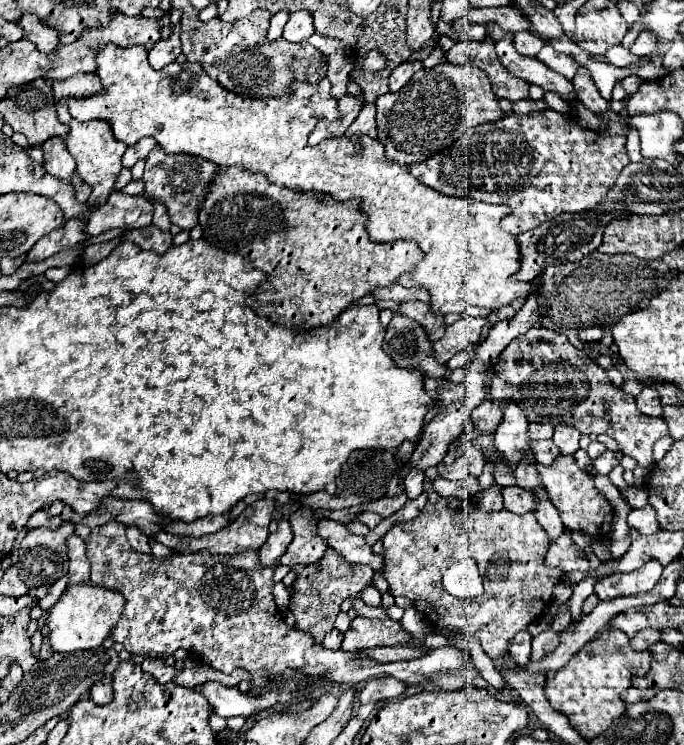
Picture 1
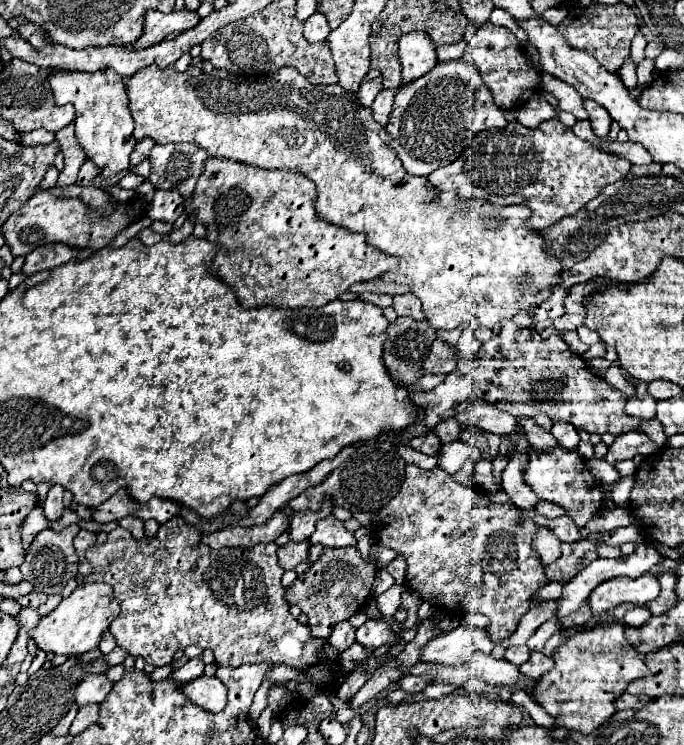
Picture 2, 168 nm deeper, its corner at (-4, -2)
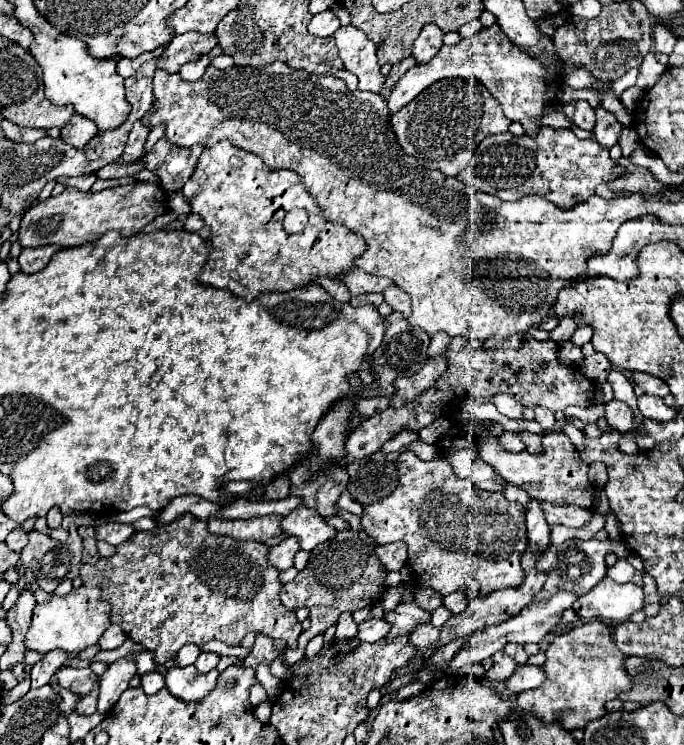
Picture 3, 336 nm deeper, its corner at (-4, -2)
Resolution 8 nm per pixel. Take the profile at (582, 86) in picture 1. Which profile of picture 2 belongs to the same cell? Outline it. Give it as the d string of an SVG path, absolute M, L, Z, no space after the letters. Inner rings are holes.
M584 100L584 108L590 116L594 134L596 136L608 136L608 130L610 130L610 124L612 124L612 118L608 116L608 110L600 108L600 104L596 104L594 100Z

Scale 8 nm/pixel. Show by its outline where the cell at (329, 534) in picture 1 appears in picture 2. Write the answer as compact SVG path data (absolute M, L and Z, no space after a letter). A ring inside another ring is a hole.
M328 516L324 520L320 520L316 524L316 530L314 534L310 536L310 542L316 544L324 544L324 546L330 546L330 548L344 548L344 546L356 546L356 538L352 532L348 532L344 528L344 524L334 518L334 516Z

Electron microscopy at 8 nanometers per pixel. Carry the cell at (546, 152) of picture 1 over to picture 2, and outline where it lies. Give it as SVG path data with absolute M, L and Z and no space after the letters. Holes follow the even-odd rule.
M550 118L540 128L508 122L506 128L476 134L464 154L450 166L434 170L428 182L440 192L456 192L460 200L480 198L498 206L524 204L532 211L526 226L541 231L564 216L576 214L608 184L624 178L630 166L626 158L598 150L590 142L580 140L558 118Z

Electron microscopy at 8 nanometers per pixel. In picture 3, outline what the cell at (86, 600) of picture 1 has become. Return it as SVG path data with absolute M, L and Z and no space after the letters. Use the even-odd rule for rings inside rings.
M80 586L74 588L66 596L52 596L46 604L36 604L32 614L32 626L26 634L26 648L36 650L40 654L46 654L54 648L66 650L66 652L82 652L88 646L98 644L100 636L108 630L110 608L100 600L100 590L96 586Z

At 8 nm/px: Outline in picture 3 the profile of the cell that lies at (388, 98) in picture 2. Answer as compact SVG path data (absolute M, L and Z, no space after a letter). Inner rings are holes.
M490 26L482 28L482 32L474 34L472 38L462 38L456 46L442 46L438 54L428 64L418 64L410 68L400 82L396 84L392 96L388 98L390 112L396 112L410 104L414 96L418 96L424 88L430 84L446 78L466 78L466 80L478 80L482 82L488 92L498 100L504 114L510 120L516 120L524 126L528 136L536 136L542 128L542 112L546 106L552 106L558 102L556 92L560 84L554 80L554 76L542 66L536 58L528 56L522 48L516 48L500 28Z

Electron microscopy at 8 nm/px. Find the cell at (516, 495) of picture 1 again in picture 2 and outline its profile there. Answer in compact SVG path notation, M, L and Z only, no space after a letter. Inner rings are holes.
M540 500L534 508L536 514L542 514L546 518L558 518L558 516L564 516L564 508L560 508L558 504L552 504L552 502L546 502L546 500Z

